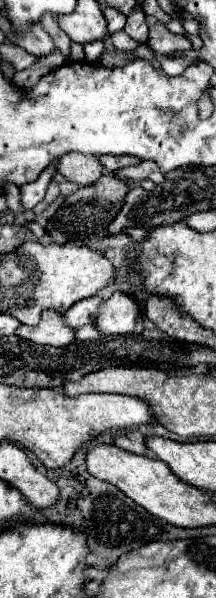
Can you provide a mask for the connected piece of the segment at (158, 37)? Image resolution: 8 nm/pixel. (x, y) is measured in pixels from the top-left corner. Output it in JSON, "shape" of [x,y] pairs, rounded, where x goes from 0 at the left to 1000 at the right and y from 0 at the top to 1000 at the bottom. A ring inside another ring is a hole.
{"shape":[[[676,27],[676,37],[694,43],[694,60],[685,60],[685,77],[759,94],[796,94],[815,87],[880,84],[889,74],[861,60],[815,60],[796,57],[750,37],[731,37],[713,27]]]}

